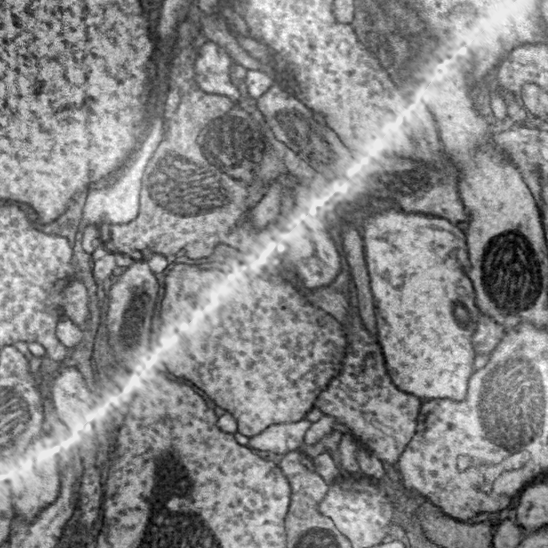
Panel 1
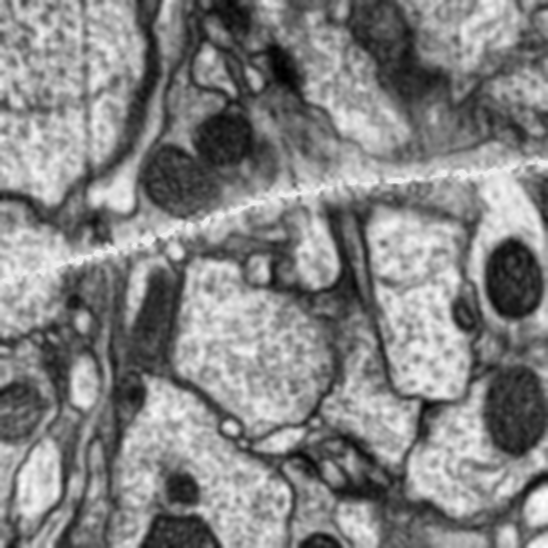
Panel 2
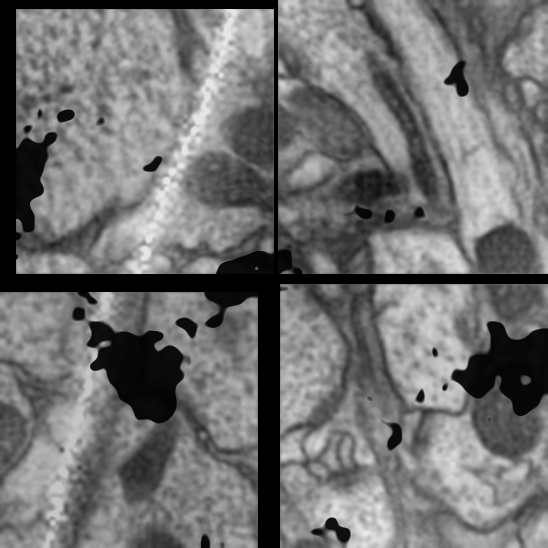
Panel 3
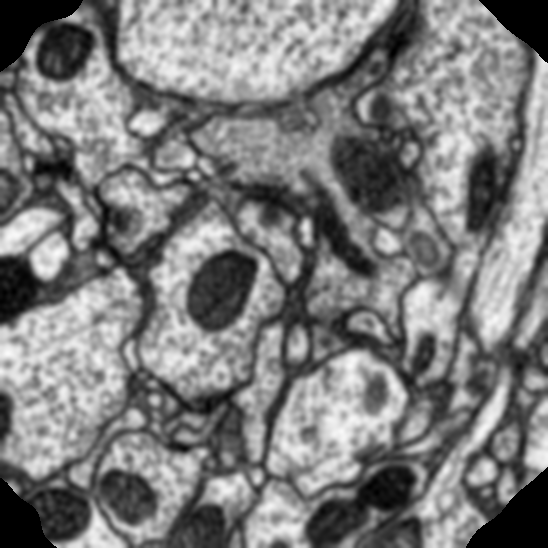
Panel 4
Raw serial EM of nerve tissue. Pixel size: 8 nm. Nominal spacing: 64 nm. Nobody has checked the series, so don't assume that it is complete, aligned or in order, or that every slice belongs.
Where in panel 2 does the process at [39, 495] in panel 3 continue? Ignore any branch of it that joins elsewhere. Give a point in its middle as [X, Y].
[39, 485]

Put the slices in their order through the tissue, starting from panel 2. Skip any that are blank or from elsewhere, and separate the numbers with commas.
2, 1, 3, 4

